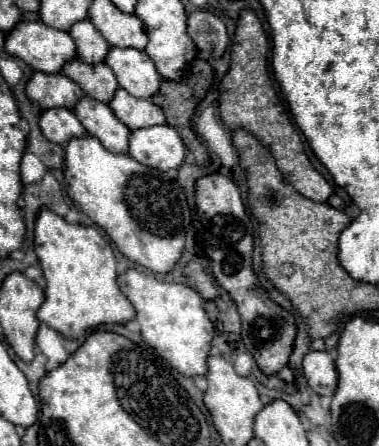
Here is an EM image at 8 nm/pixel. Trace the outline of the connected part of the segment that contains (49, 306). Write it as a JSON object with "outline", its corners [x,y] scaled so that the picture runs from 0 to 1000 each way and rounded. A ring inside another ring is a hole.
{"outline":[[[103,466],[92,493],[92,570],[119,619],[119,673],[98,695],[98,713],[140,740],[208,758],[266,726],[335,722],[356,709],[351,682],[309,641],[298,561],[256,511],[182,502],[140,471]]]}

